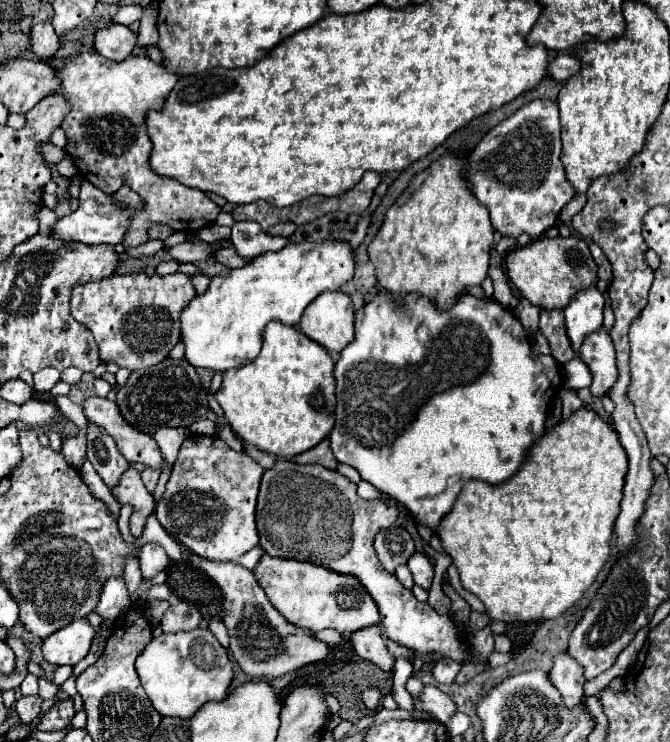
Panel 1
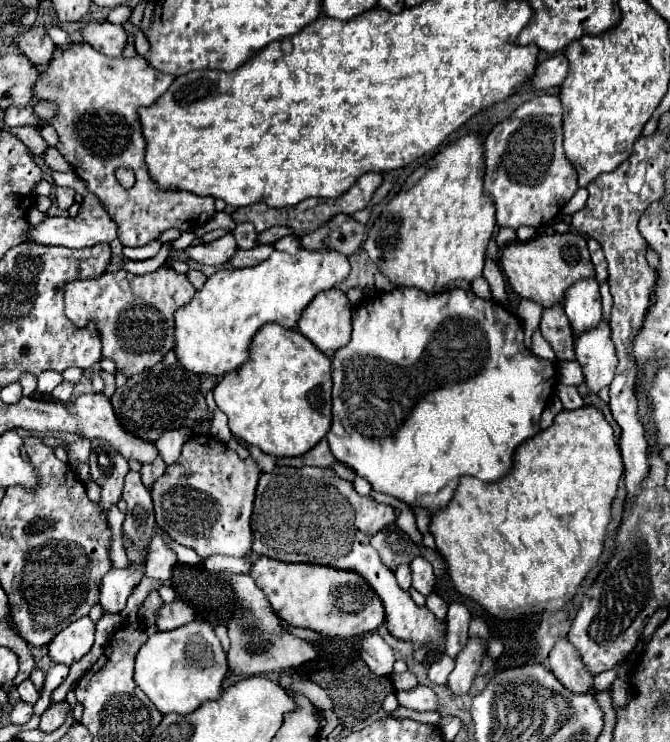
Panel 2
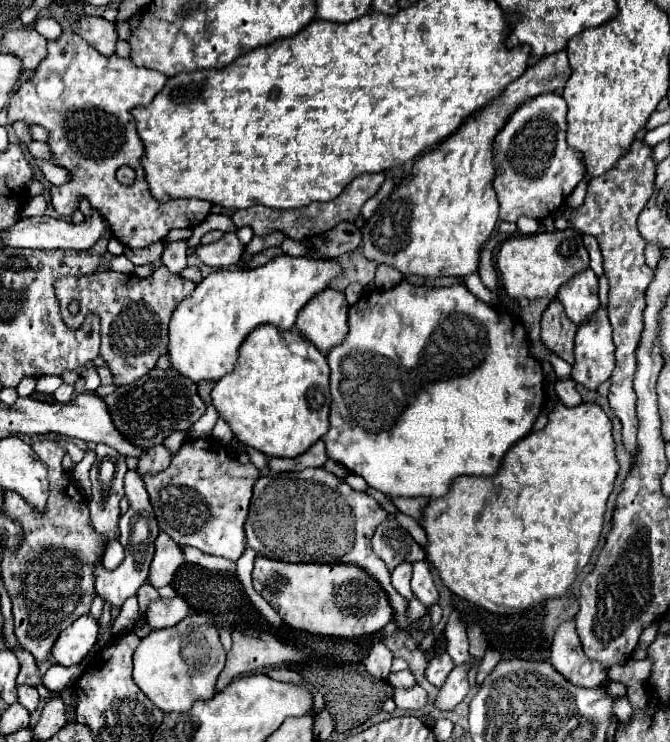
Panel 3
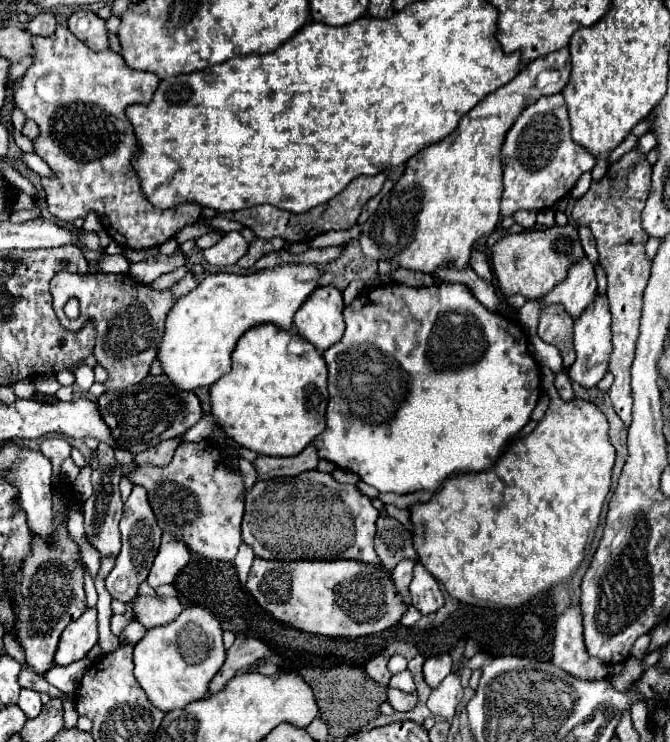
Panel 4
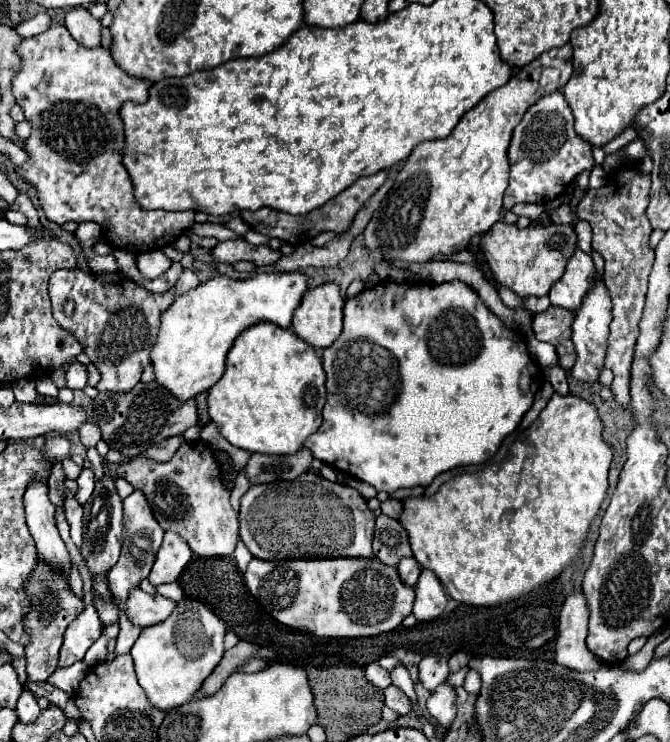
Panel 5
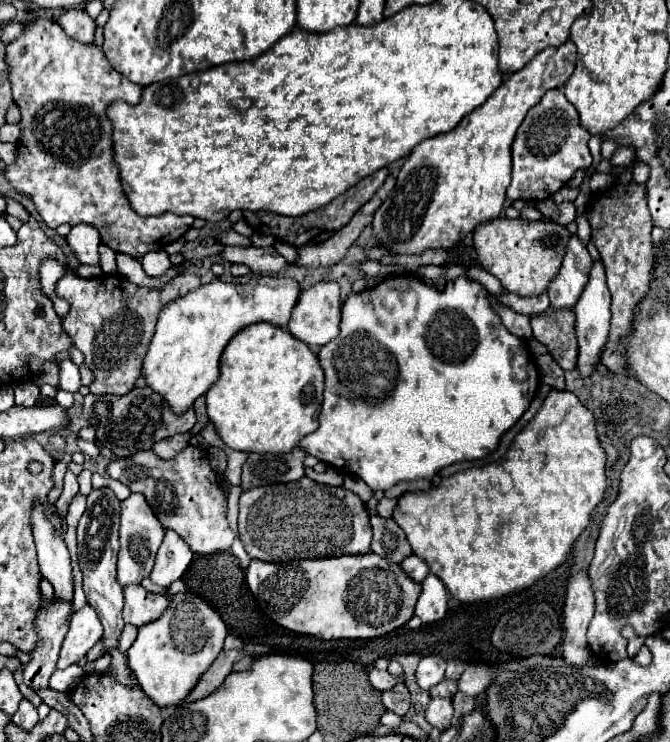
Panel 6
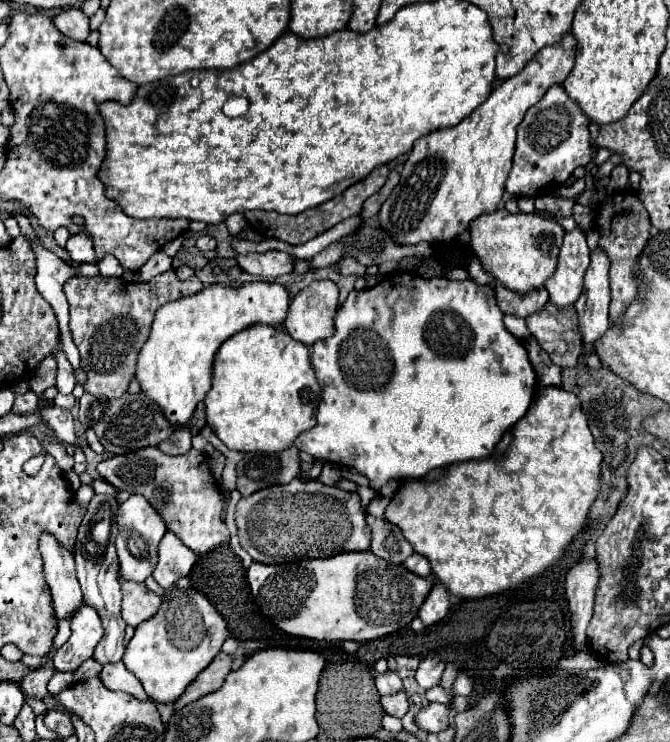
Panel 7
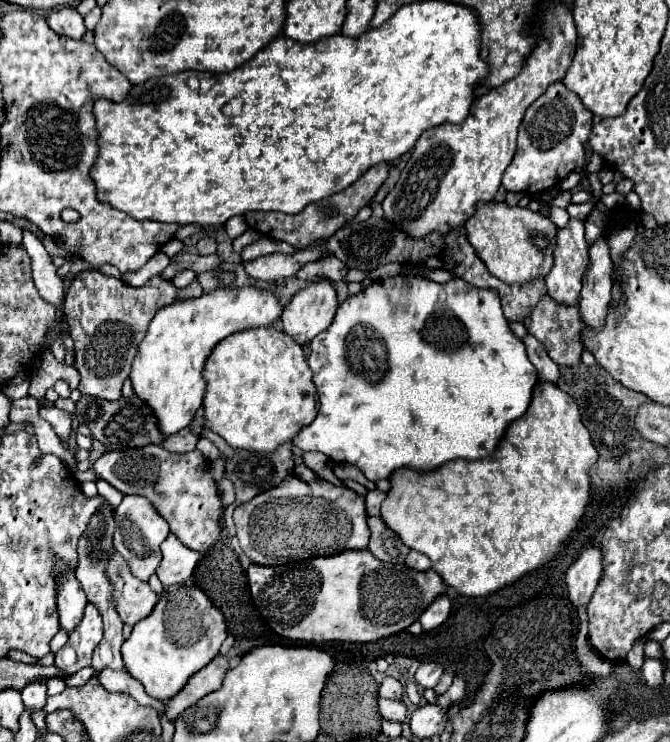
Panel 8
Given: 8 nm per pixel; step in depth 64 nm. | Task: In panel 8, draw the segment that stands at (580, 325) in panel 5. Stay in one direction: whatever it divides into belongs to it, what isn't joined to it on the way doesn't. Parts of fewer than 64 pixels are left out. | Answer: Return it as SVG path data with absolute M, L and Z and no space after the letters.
M604 238L590 244L590 264L584 272L582 292L580 292L580 314L584 324L600 328L606 318L608 304L612 300L612 258Z

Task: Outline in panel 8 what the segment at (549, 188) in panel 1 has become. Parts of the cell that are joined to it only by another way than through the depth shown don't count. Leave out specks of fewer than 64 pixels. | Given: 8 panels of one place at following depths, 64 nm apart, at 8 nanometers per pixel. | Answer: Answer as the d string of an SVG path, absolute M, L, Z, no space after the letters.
M562 82L550 84L524 114L518 132L518 148L512 164L502 176L502 186L510 192L534 196L562 182L570 172L586 164L586 142L590 130L592 112Z

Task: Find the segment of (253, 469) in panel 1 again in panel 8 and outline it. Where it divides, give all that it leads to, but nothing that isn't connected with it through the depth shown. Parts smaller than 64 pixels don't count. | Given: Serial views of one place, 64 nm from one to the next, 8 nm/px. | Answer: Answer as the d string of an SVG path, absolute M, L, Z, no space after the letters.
M142 446L128 452L106 452L94 462L94 472L122 494L140 494L166 518L172 534L188 548L206 554L222 534L222 506L218 486L210 476L208 460L200 450L186 454L166 452L162 446Z

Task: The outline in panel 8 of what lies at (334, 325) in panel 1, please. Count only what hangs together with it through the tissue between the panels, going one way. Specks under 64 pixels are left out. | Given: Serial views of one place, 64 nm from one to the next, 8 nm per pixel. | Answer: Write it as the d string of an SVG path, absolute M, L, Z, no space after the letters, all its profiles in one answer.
M328 280L310 282L286 304L282 312L284 332L292 336L298 344L306 344L330 326L336 308L338 300L334 284Z

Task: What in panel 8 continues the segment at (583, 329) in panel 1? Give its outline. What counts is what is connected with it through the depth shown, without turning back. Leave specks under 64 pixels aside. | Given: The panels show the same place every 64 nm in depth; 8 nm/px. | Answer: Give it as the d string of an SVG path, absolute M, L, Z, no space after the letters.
M570 218L570 222L564 228L560 228L558 236L556 236L554 266L552 266L550 274L546 276L548 296L560 304L578 304L582 276L584 276L586 268L588 268L588 242L584 238L584 222L578 218Z

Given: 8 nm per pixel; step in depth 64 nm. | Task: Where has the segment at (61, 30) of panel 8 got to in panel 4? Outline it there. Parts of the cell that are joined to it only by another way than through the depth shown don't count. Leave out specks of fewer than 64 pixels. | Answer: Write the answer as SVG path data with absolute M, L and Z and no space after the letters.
M78 10L68 18L68 30L82 40L92 50L106 50L108 36L106 36L106 22L98 18L94 12Z

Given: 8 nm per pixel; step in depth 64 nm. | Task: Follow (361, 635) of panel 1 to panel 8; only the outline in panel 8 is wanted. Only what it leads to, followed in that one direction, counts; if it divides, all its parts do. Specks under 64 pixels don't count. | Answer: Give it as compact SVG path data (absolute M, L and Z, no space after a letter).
M384 678L384 682L380 684L380 696L382 698L400 700L402 698L402 692L404 692L404 686L396 678Z

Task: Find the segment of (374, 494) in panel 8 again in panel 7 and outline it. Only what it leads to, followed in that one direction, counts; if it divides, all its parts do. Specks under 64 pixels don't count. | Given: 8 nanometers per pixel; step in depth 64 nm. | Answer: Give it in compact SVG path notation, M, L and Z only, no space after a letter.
M378 494L376 498L370 500L370 504L368 504L368 514L376 516L376 518L384 518L384 508L386 508L388 502L390 502L390 498L384 498L384 496Z

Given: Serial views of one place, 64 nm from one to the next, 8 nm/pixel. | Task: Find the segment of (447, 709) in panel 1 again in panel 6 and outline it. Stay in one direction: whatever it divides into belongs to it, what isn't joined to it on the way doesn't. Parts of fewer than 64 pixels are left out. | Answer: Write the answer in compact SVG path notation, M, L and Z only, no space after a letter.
M398 684L396 688L388 690L382 694L382 702L386 706L386 710L398 714L398 716L404 716L410 708L410 692L406 688L406 684Z

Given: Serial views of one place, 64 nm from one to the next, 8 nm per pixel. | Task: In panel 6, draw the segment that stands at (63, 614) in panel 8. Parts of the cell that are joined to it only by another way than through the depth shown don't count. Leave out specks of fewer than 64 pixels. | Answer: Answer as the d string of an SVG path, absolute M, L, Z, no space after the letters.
M36 506L32 510L34 524L34 540L40 560L42 576L54 586L54 594L58 600L72 602L74 600L74 574L70 552L62 540L62 534L50 524L50 520L42 514L42 508Z

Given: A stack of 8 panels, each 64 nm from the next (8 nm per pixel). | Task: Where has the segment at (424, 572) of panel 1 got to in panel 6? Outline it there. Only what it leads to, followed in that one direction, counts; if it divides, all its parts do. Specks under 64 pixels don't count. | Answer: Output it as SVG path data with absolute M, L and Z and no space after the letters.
M430 574L426 580L422 580L422 588L424 590L422 590L418 604L416 604L416 616L424 624L432 624L436 620L442 620L446 614L446 606L448 606L446 586L434 574Z

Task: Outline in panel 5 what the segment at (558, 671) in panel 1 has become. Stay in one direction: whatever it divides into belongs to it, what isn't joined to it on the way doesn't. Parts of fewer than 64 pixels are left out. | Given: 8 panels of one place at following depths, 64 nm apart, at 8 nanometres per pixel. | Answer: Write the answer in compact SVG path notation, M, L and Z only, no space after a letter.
M576 590L568 594L560 612L556 638L558 664L578 672L590 672L600 668L600 660L586 648L586 632L588 632L588 604L584 592Z

